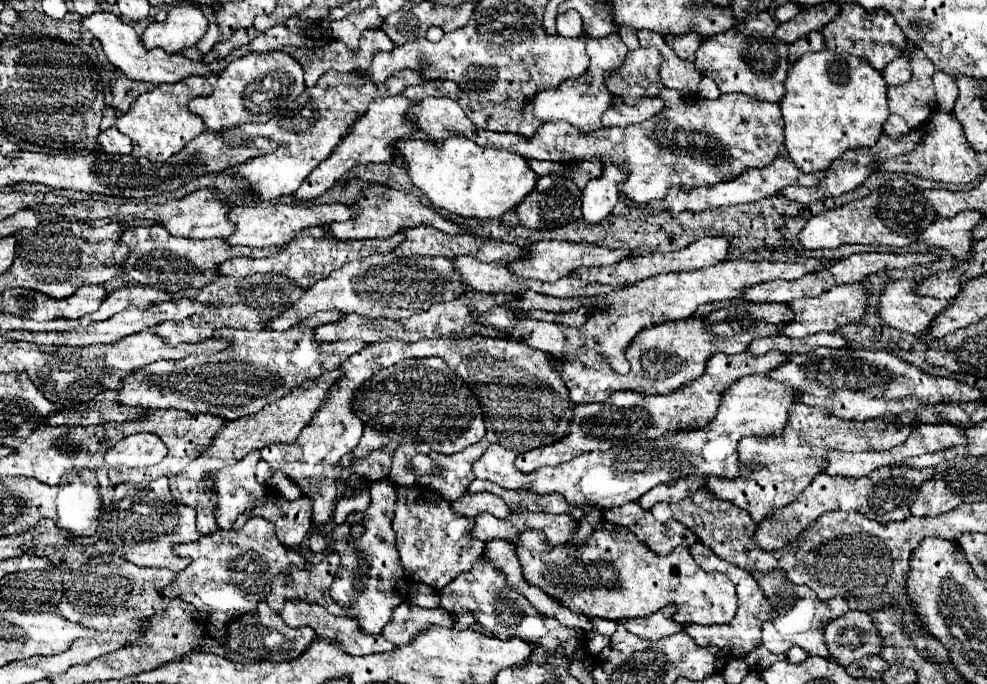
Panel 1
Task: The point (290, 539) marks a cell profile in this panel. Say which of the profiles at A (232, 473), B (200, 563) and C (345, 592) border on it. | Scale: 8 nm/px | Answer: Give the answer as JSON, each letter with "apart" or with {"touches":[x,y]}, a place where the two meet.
{"A":{"touches":[259,503]},"B":{"touches":[274,531]},"C":"apart"}

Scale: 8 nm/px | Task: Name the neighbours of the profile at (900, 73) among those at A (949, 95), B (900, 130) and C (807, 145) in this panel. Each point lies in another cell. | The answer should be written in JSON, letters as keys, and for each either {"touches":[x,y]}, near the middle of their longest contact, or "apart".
{"A":"apart","B":"apart","C":{"touches":[883,79]}}

